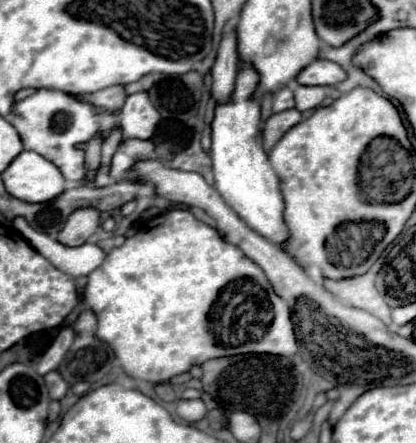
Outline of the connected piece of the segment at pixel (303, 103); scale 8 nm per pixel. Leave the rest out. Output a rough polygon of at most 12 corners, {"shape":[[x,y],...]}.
{"shape":[[295,85],[295,107],[317,109],[325,99],[323,87]]}

